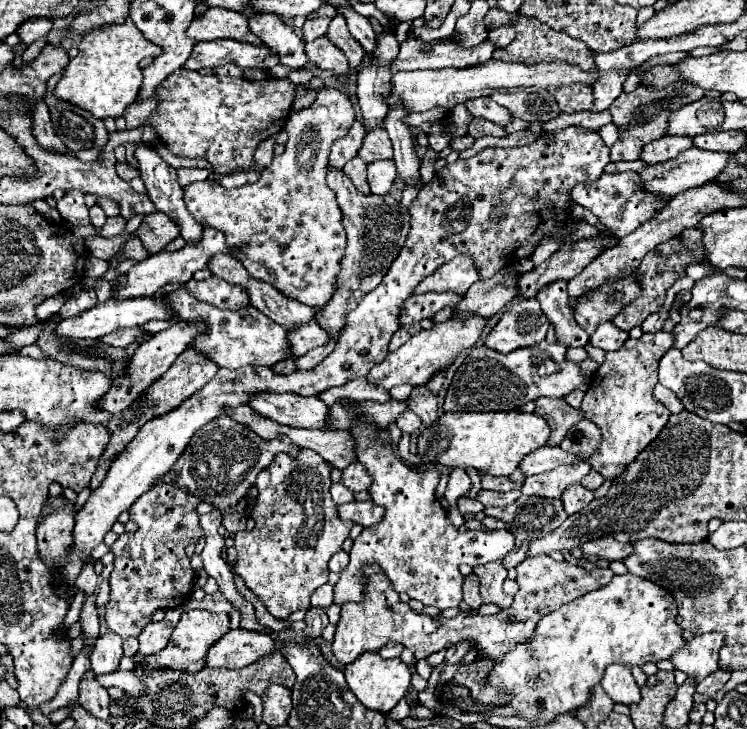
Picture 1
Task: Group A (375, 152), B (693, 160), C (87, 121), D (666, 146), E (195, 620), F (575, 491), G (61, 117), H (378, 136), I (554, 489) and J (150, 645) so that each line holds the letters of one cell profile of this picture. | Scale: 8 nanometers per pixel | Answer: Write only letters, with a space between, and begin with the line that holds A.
A H
B
C G
D
E
F
I
J

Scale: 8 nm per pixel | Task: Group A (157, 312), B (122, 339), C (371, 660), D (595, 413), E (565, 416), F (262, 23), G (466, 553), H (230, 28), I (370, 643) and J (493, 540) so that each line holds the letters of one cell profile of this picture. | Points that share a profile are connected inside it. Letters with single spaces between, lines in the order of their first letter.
A
B
C
D
E
F
G J
H
I

